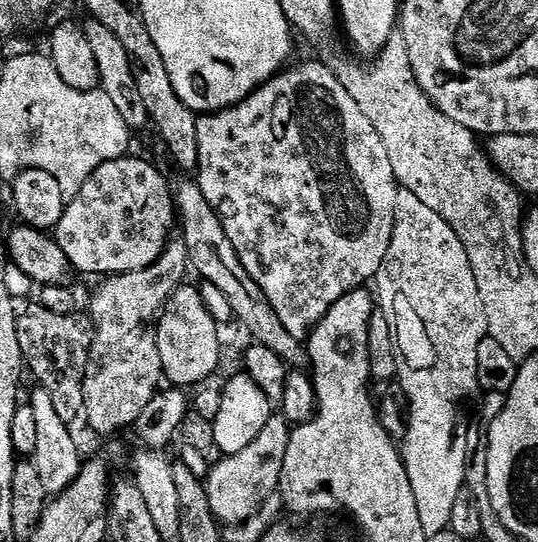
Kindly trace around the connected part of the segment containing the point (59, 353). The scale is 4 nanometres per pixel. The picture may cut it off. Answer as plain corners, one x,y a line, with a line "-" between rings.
34,303
17,316
17,339
23,362
38,379
37,384
48,391
56,415
67,425
79,420
85,412
83,380
93,345
93,322
87,316
79,315
58,315
41,303

